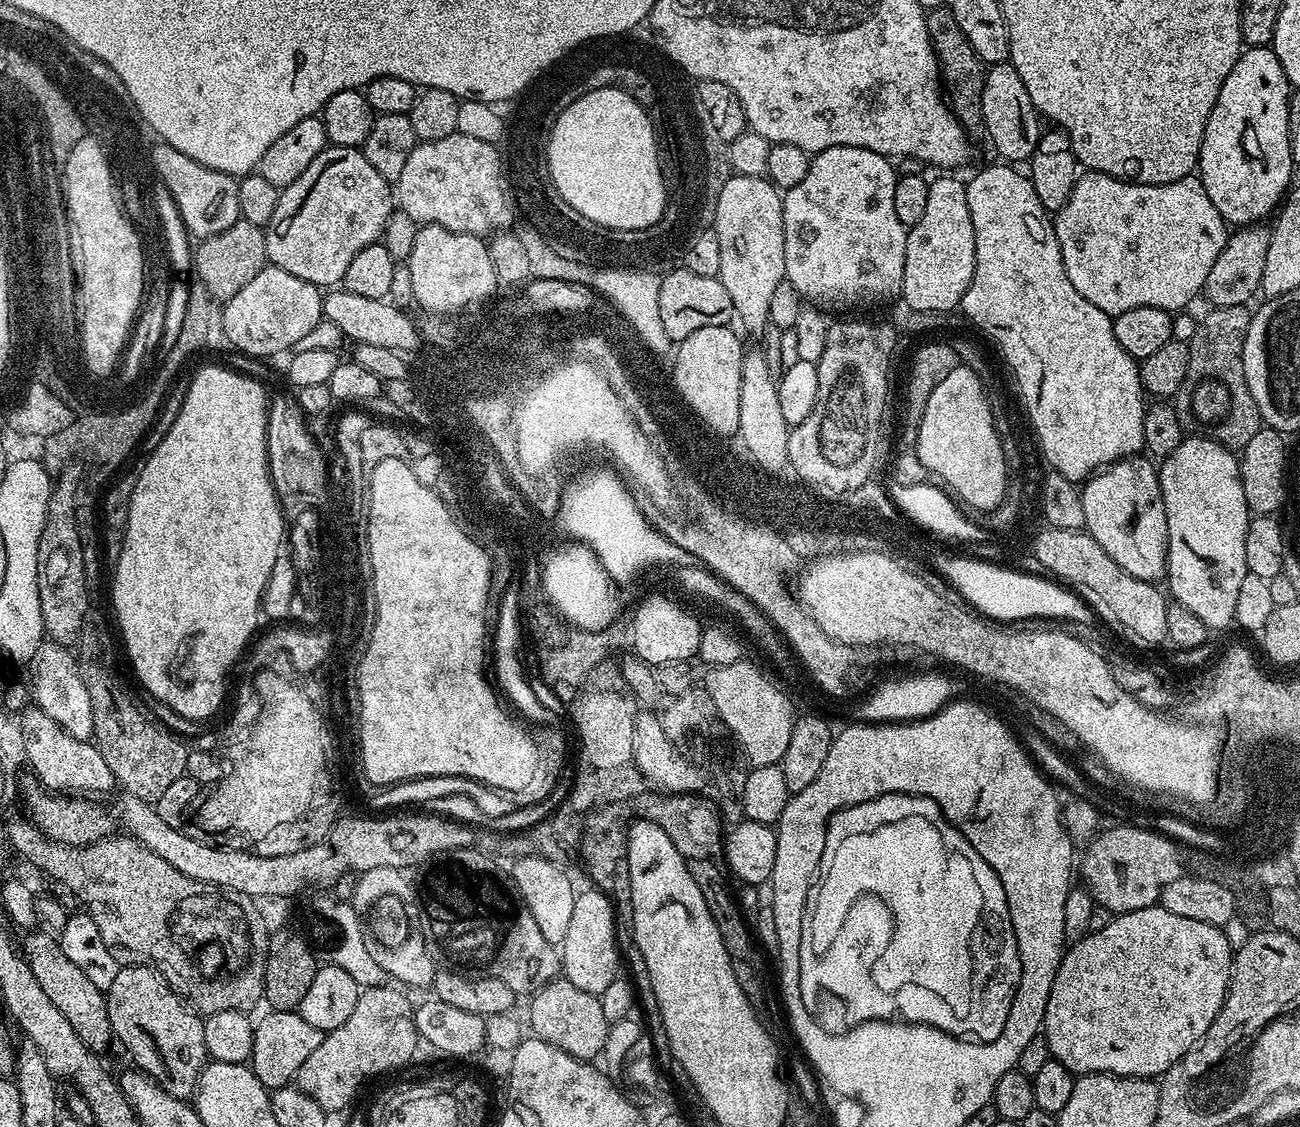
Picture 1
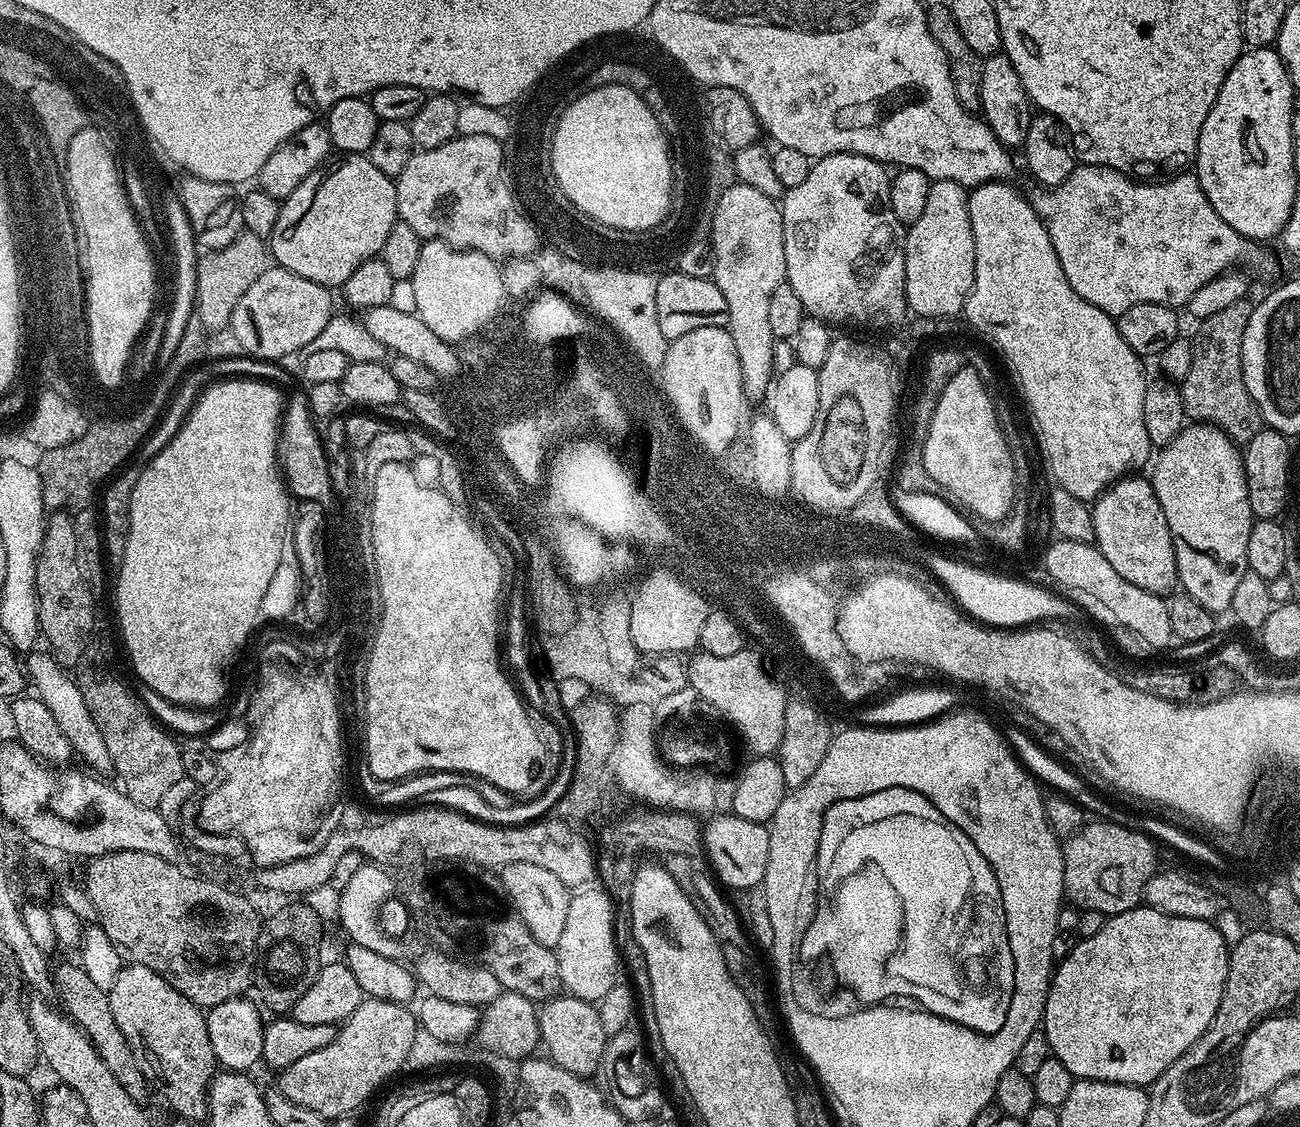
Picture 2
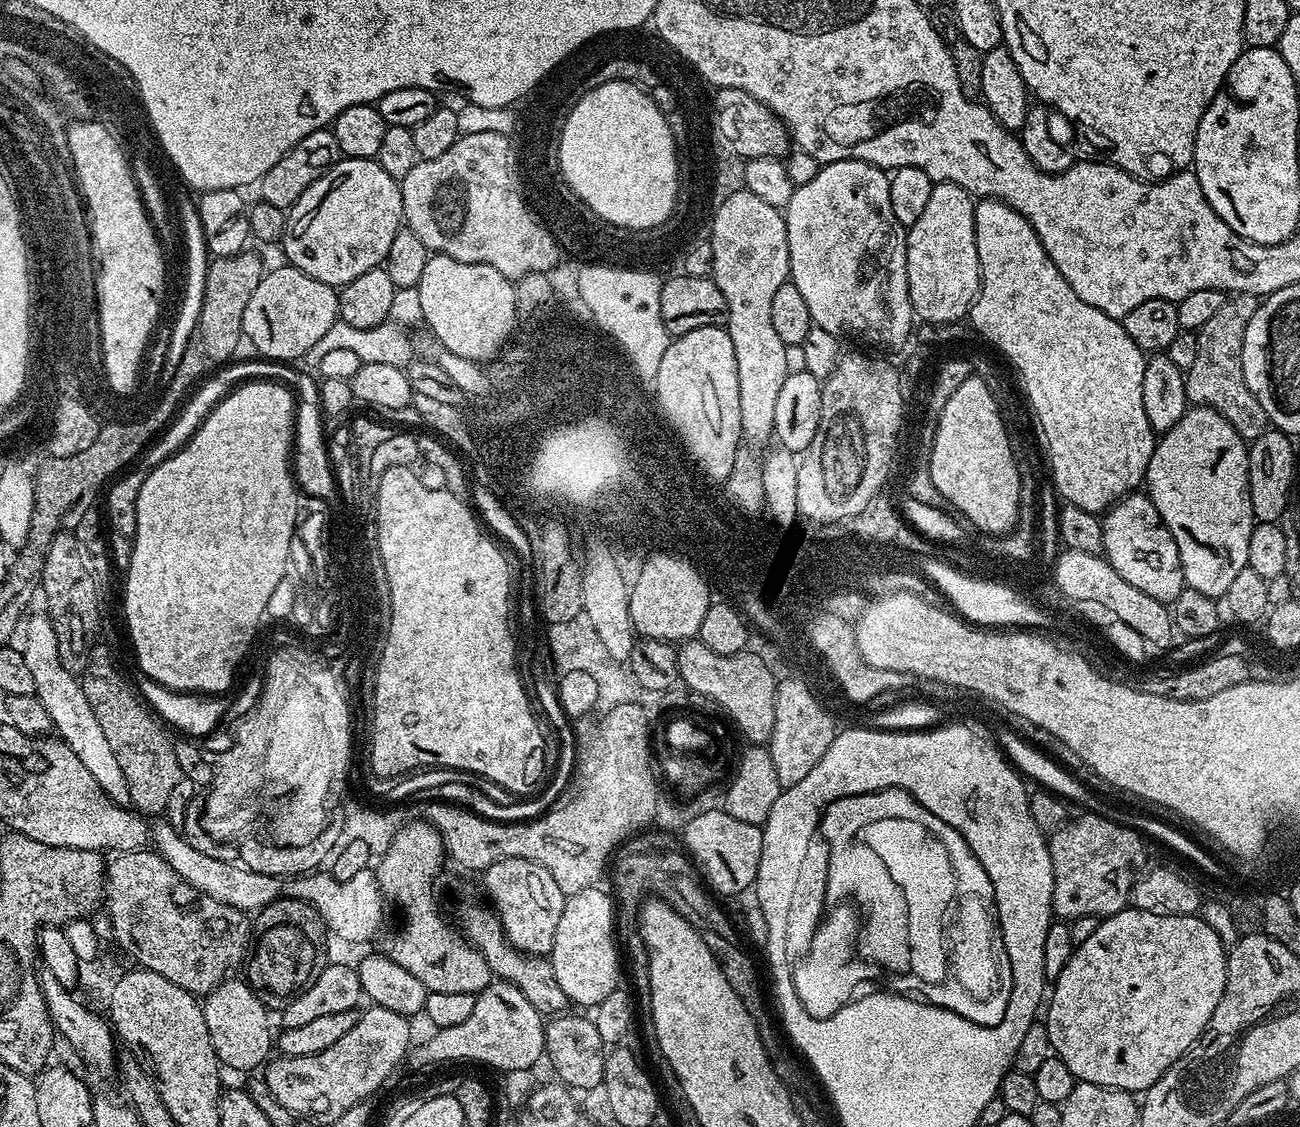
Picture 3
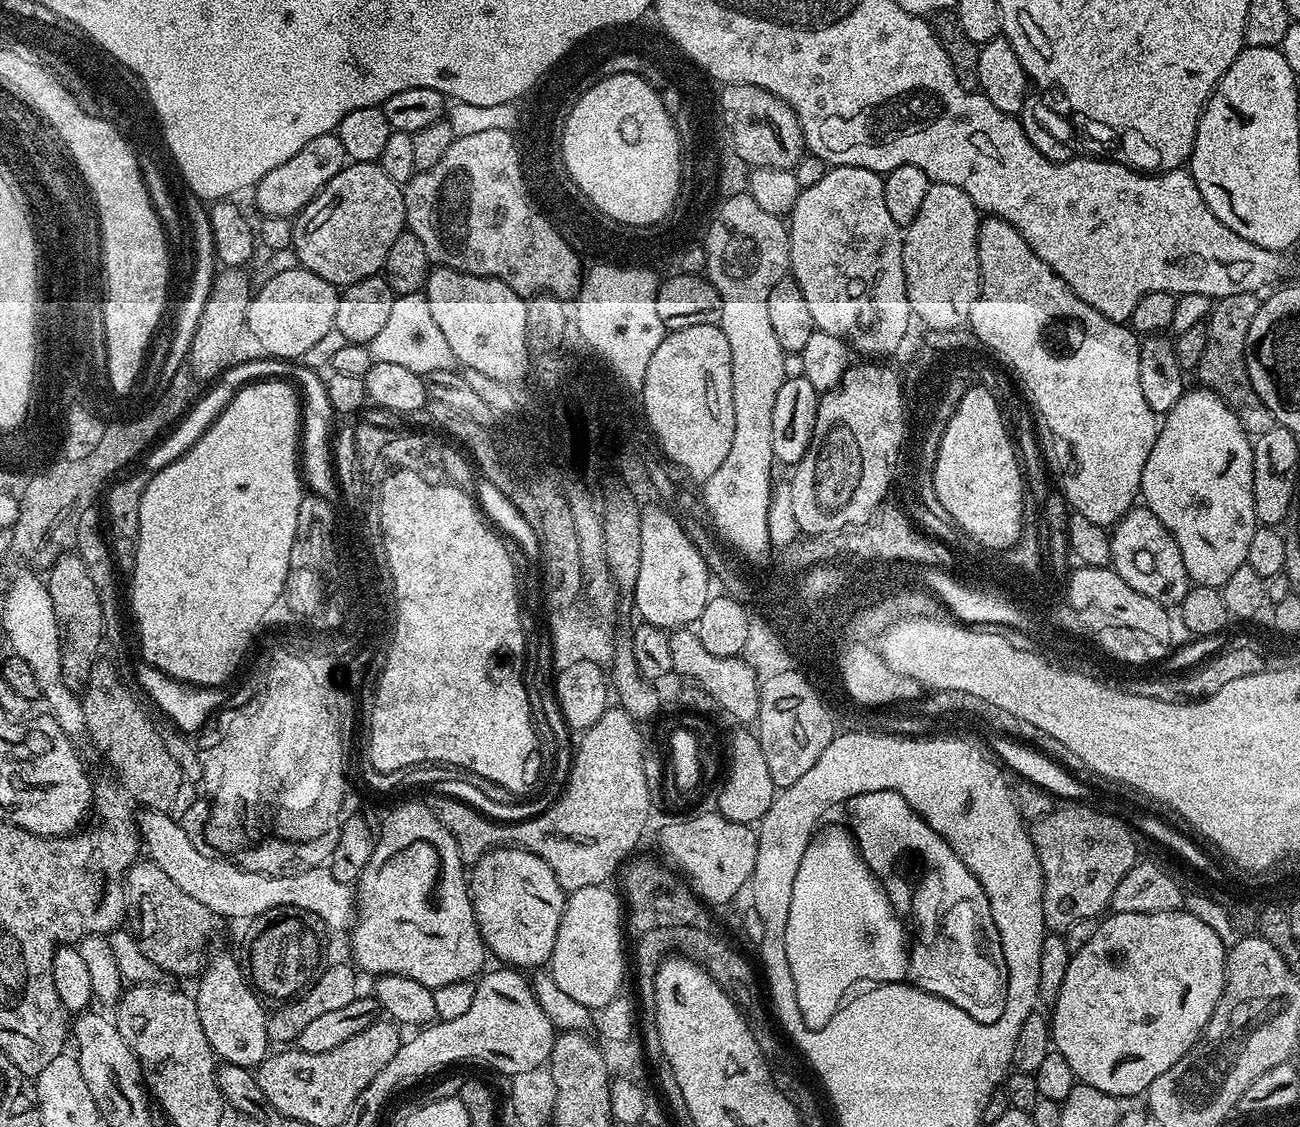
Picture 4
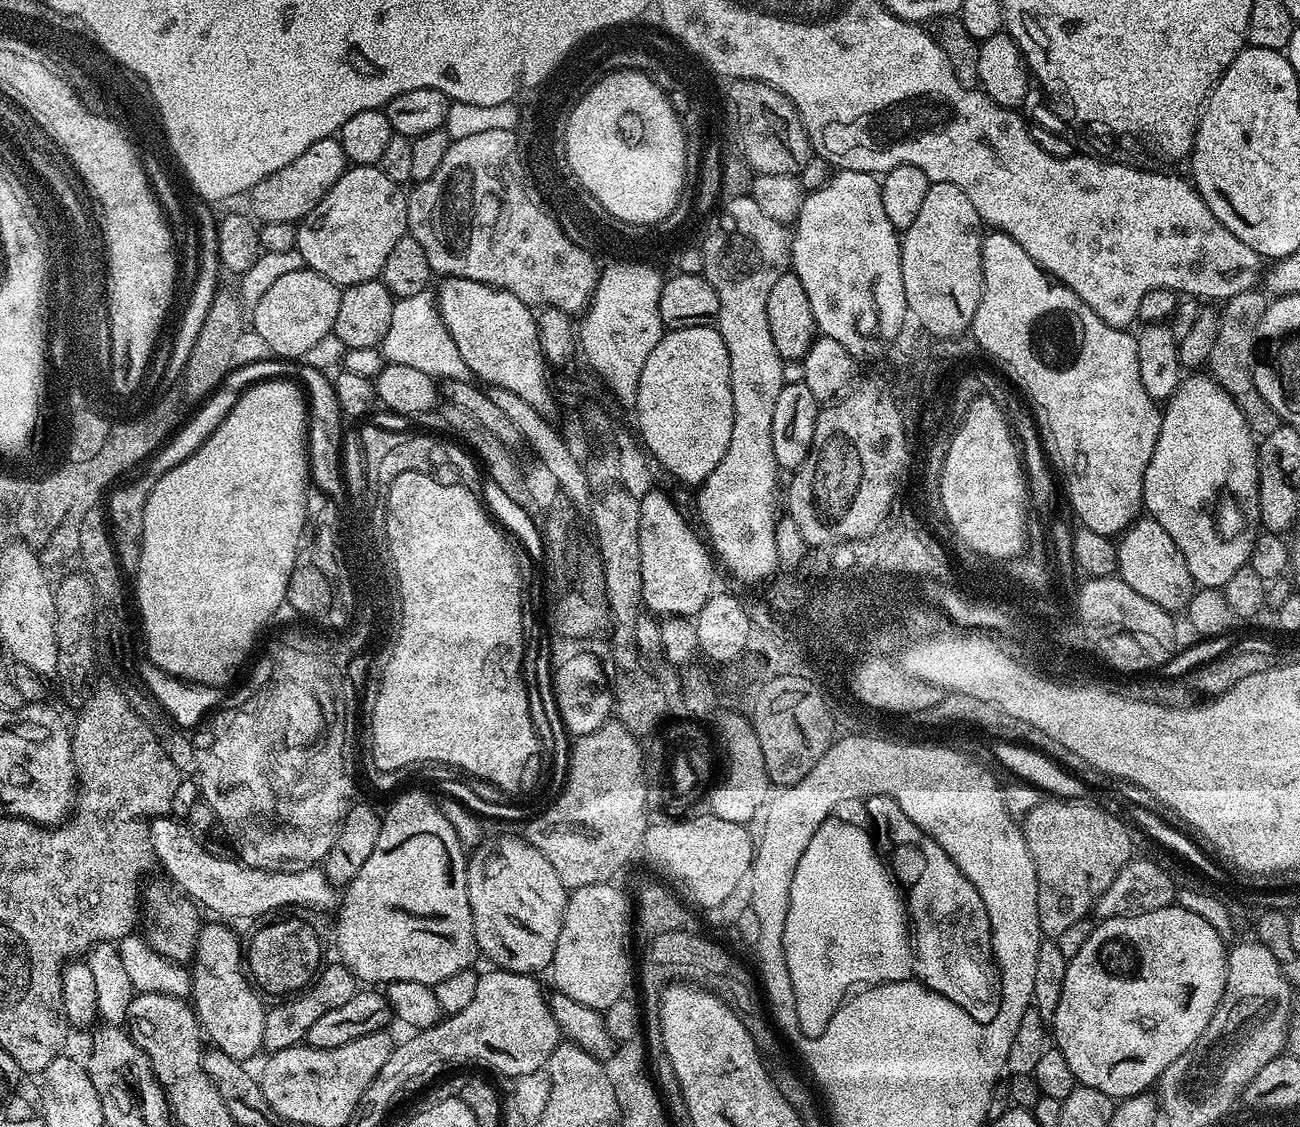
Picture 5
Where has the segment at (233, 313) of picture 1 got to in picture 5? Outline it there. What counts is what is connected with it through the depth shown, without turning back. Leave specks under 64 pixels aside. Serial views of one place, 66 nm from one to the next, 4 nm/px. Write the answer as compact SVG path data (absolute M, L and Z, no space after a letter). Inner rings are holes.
M307 266L285 270L282 278L263 294L250 312L251 327L256 327L260 340L276 358L302 358L312 346L331 333L334 318L338 318L341 285L322 278L322 274Z

